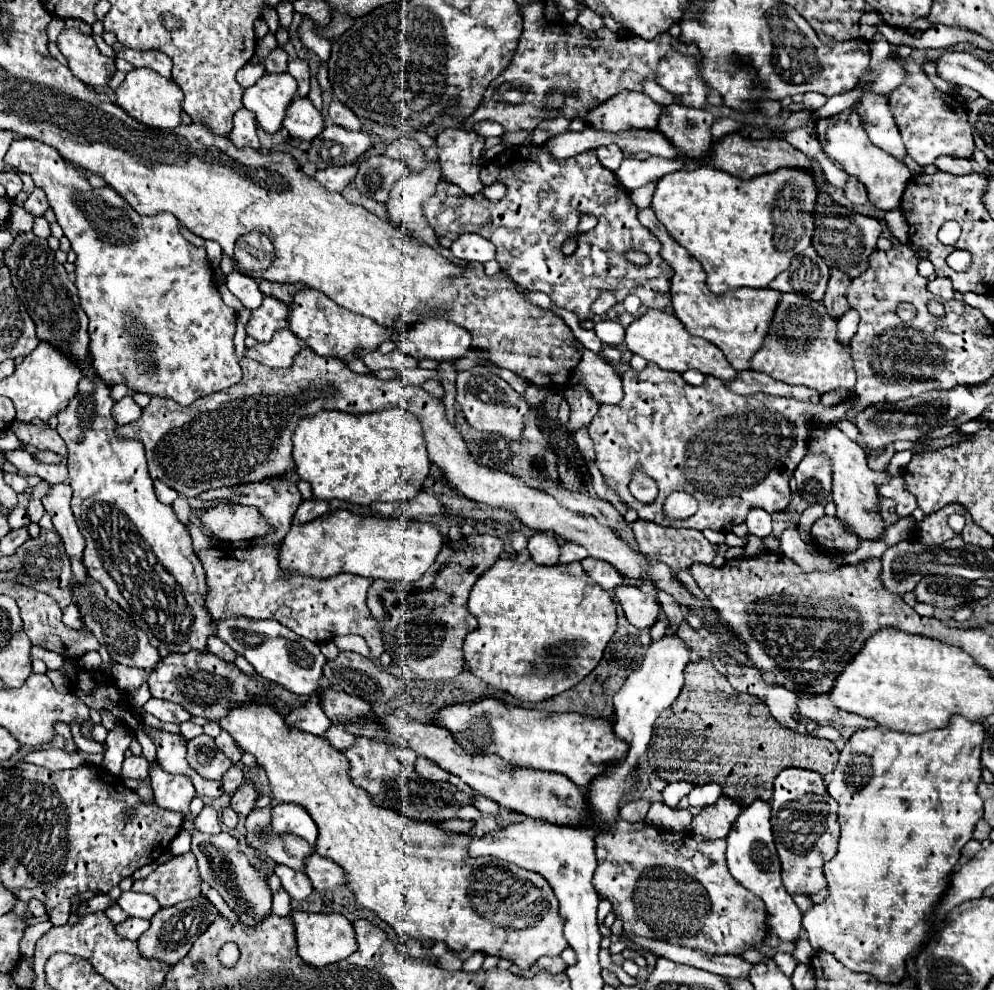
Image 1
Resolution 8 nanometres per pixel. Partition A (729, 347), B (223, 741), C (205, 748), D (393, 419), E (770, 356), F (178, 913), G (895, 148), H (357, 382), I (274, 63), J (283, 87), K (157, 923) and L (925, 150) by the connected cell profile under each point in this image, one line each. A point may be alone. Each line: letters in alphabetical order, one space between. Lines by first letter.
A
B
C
D
E
F K
G
H
I
J
L

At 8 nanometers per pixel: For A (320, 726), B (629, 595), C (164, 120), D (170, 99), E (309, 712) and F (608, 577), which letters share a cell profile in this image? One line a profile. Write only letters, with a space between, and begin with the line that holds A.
A E
B
C D
F

